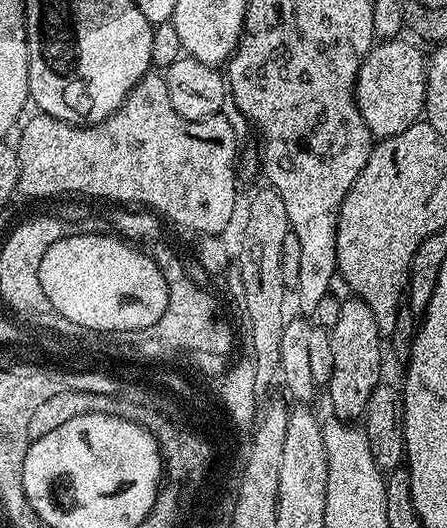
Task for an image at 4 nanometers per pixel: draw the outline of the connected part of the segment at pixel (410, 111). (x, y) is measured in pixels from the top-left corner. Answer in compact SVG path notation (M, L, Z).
M405 38L375 42L358 70L354 97L368 125L371 136L381 141L396 133L404 133L423 118L426 106L427 56L418 47L405 43Z

